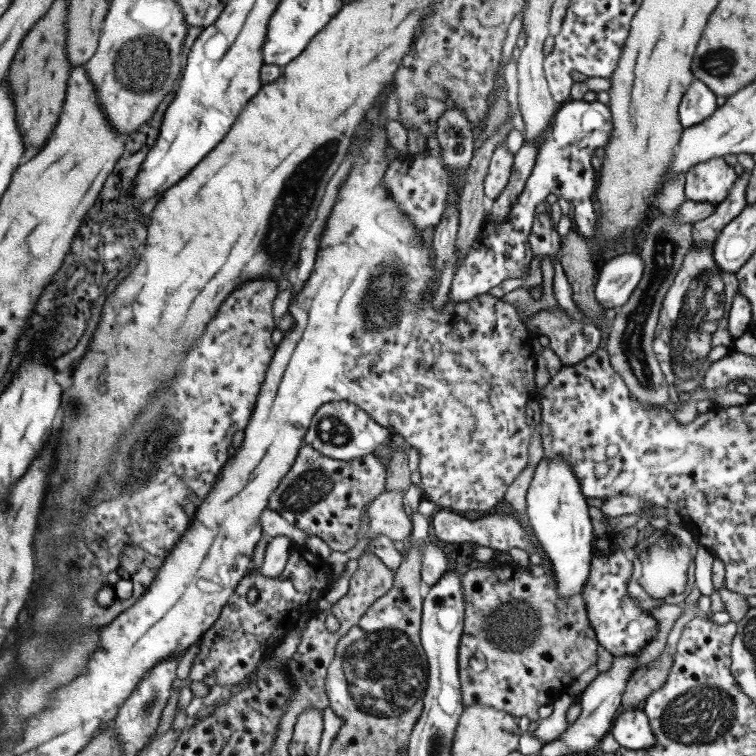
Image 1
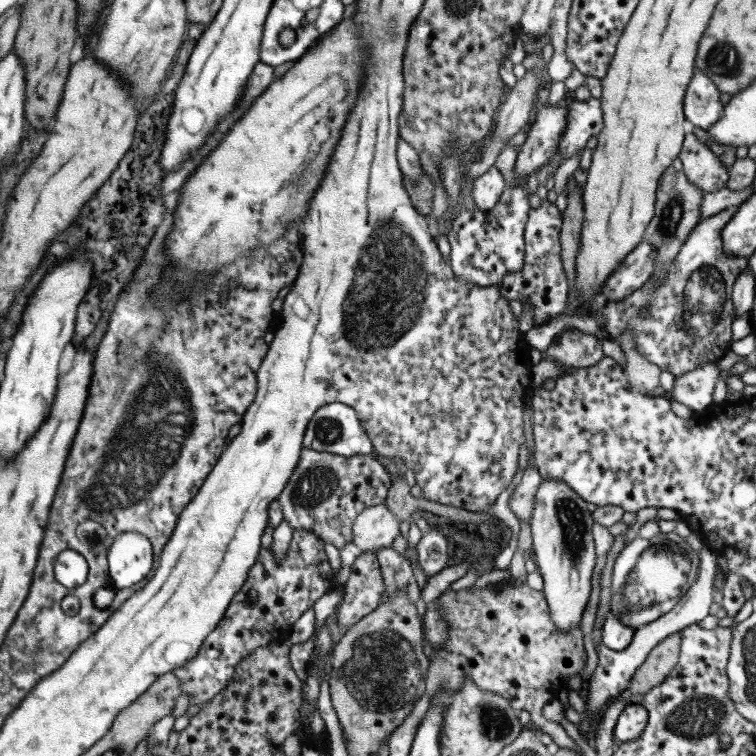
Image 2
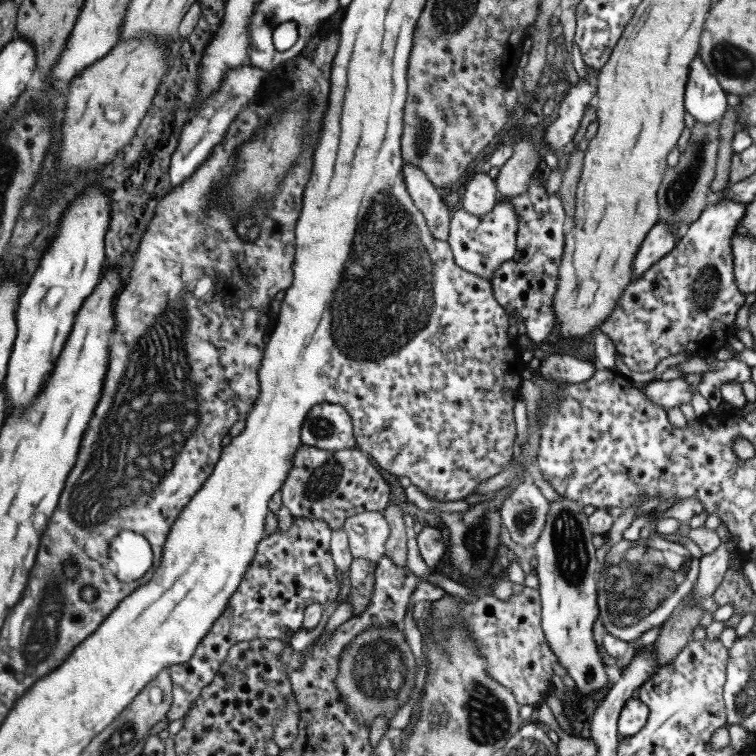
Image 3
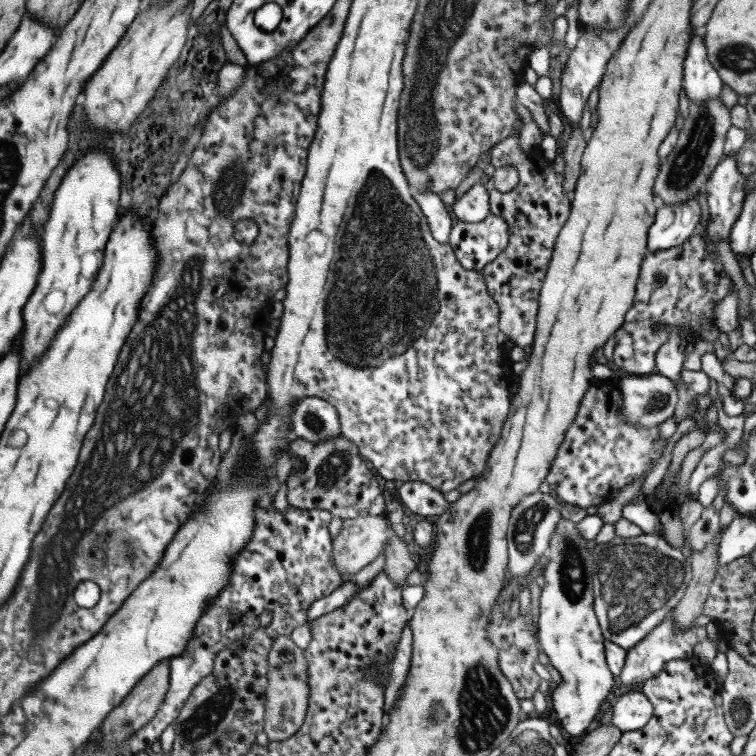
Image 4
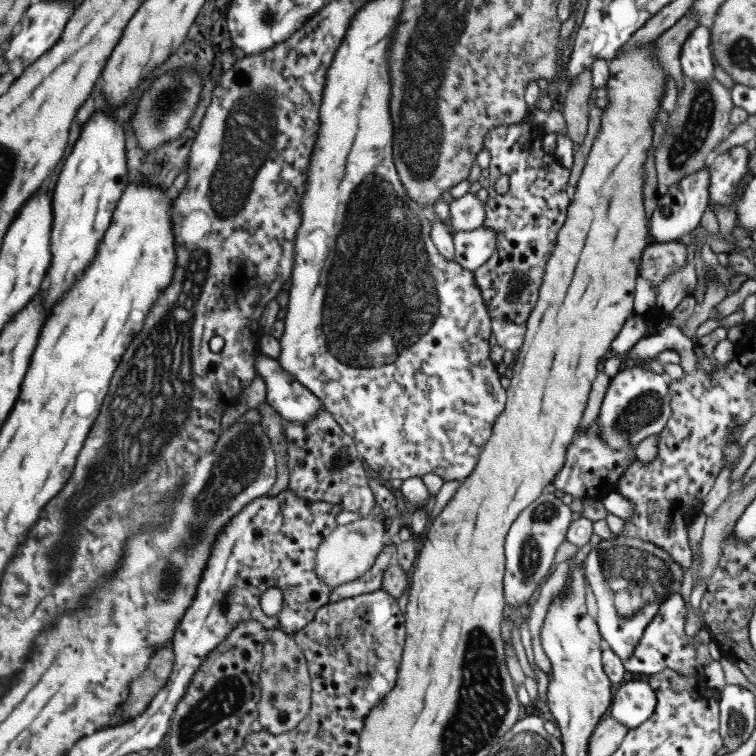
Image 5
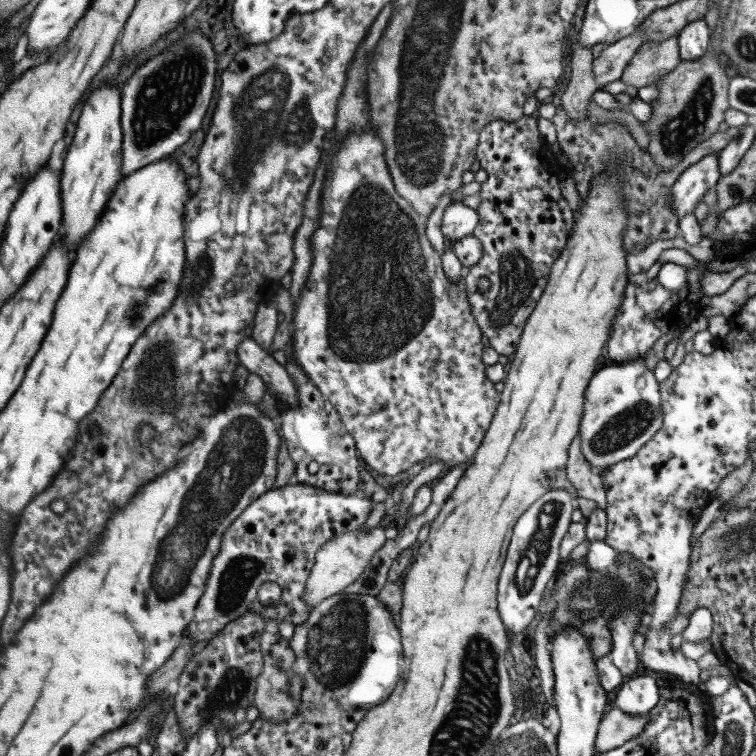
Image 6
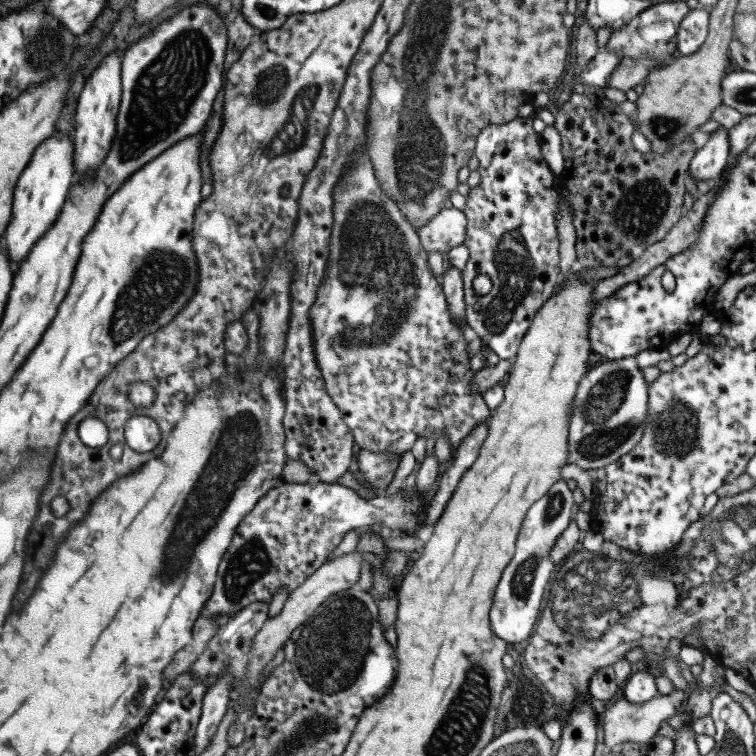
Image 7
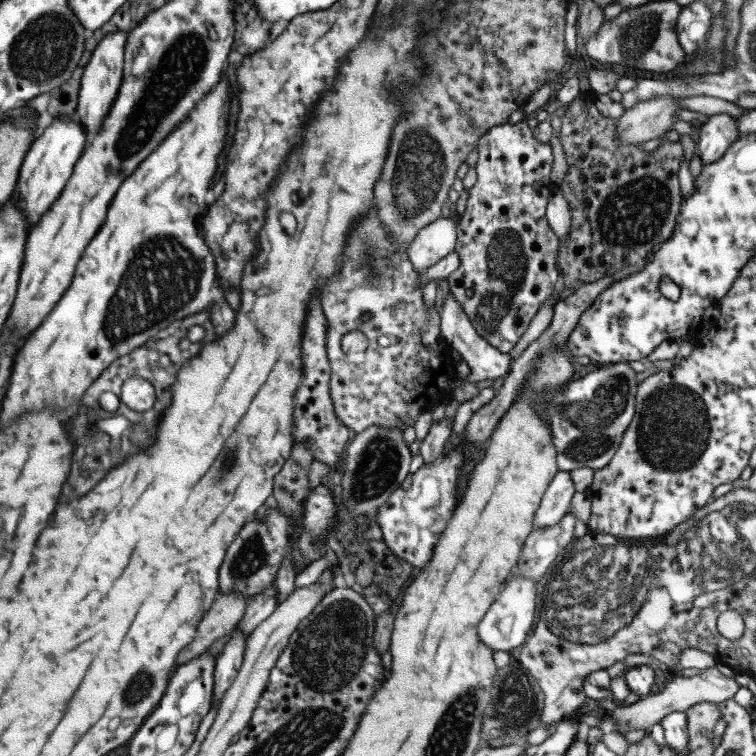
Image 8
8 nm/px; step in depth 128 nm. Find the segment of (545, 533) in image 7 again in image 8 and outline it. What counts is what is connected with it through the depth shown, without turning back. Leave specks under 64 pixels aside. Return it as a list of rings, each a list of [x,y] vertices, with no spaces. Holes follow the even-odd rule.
[[[557,471],[540,498],[534,514],[534,528],[551,526],[570,512],[570,500],[575,490],[568,471]],[[514,565],[511,568],[513,575],[503,582],[502,589],[496,595],[495,600],[489,605],[487,612],[476,626],[478,639],[493,651],[505,650],[519,646],[529,634],[529,628],[533,624],[533,610],[535,610],[536,581],[522,576],[514,576]]]

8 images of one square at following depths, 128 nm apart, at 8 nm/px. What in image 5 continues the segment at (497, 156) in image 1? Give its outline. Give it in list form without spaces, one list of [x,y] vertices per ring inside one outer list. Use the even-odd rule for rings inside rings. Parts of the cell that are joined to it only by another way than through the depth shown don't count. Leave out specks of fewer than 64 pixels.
[[[472,193],[452,199],[448,204],[447,225],[452,232],[471,231],[482,226],[484,205]]]

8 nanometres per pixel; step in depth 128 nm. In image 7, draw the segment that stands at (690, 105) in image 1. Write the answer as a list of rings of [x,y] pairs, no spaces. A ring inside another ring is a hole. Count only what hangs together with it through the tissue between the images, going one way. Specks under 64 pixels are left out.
[[[708,8],[689,9],[676,30],[677,56],[695,53],[705,40],[708,25]]]

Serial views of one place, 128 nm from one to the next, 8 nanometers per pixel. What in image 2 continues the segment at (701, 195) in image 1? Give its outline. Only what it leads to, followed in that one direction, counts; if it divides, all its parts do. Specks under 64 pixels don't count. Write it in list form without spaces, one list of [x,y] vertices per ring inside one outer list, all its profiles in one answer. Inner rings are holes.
[[[687,133],[677,155],[683,174],[703,193],[718,191],[726,186],[728,169],[712,151],[697,141],[693,133]]]

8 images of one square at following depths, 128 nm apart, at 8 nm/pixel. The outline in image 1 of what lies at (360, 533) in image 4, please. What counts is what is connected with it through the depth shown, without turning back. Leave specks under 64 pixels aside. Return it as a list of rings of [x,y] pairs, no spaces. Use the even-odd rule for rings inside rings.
[[[389,490],[381,492],[366,508],[367,533],[361,542],[383,535],[391,541],[406,542],[411,536],[411,521],[403,510],[403,492]]]

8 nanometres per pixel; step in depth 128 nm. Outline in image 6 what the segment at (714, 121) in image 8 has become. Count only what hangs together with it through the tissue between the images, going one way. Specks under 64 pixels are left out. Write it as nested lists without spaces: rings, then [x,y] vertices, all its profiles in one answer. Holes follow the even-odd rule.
[[[718,153],[706,154],[688,166],[670,187],[670,203],[676,219],[691,212],[702,200],[702,194],[714,188],[719,177]]]

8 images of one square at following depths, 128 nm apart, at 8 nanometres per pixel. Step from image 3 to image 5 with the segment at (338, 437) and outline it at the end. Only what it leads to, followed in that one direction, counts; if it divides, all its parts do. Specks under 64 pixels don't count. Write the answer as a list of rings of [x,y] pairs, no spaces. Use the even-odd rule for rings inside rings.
[[[257,350],[254,369],[266,386],[265,403],[271,406],[285,421],[304,425],[322,410],[323,404],[303,385],[278,365],[277,359]]]

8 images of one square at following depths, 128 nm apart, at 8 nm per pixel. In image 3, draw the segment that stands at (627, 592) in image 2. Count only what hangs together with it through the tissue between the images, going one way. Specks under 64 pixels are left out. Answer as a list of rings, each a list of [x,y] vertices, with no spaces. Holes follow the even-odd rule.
[[[659,536],[637,538],[633,542],[622,539],[609,547],[599,575],[596,577],[596,605],[603,632],[608,632],[611,636],[627,643],[627,650],[620,658],[621,665],[629,663],[634,653],[635,639],[638,639],[643,632],[661,626],[679,601],[691,591],[698,569],[699,565],[691,561],[687,548],[678,543],[667,542]]]

